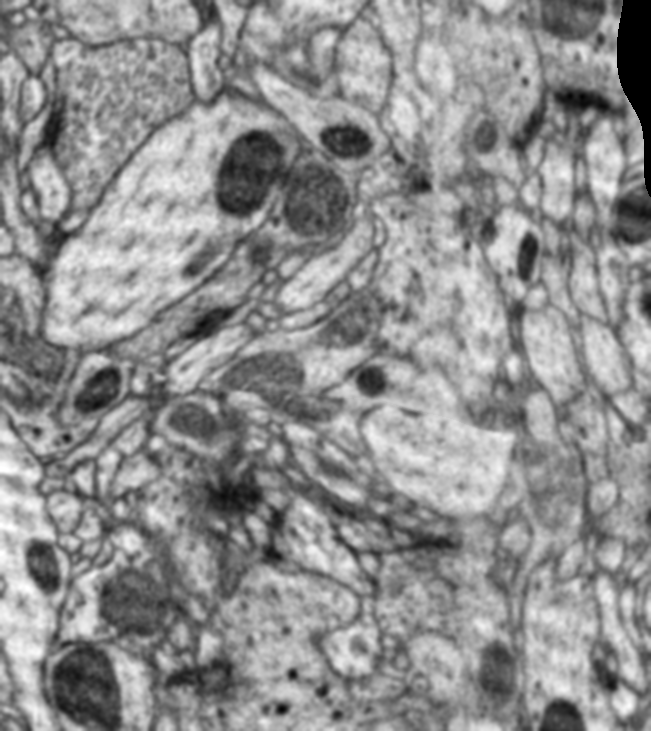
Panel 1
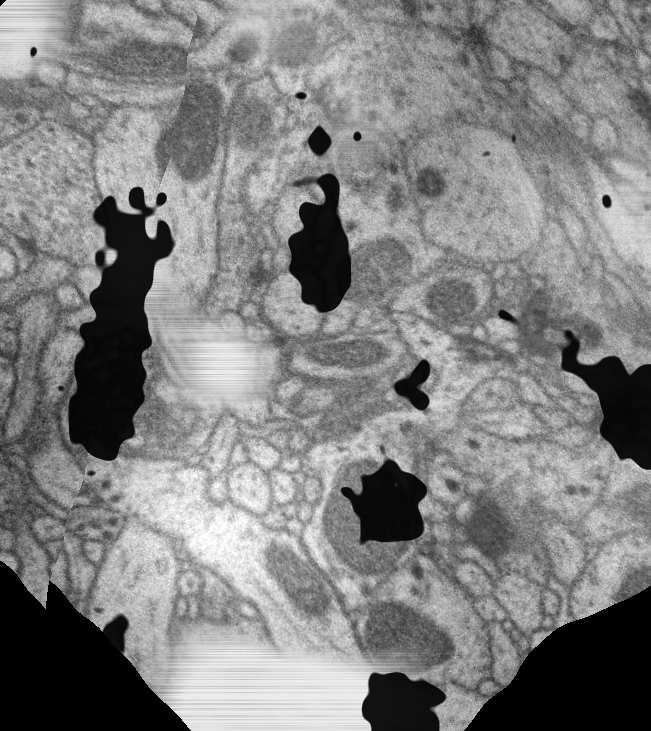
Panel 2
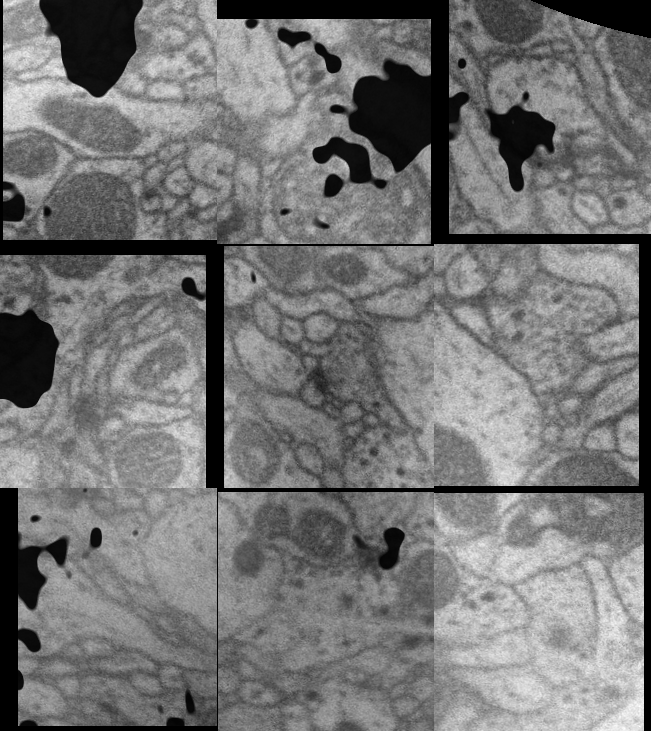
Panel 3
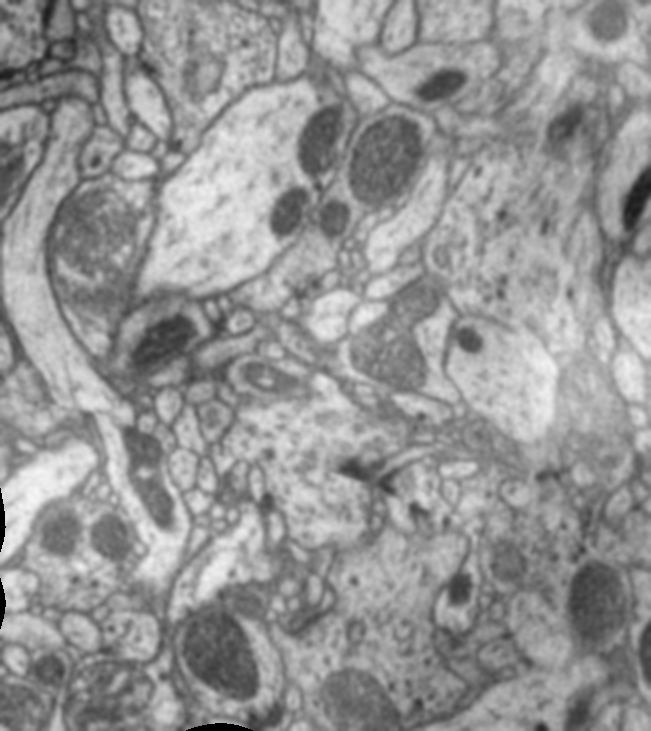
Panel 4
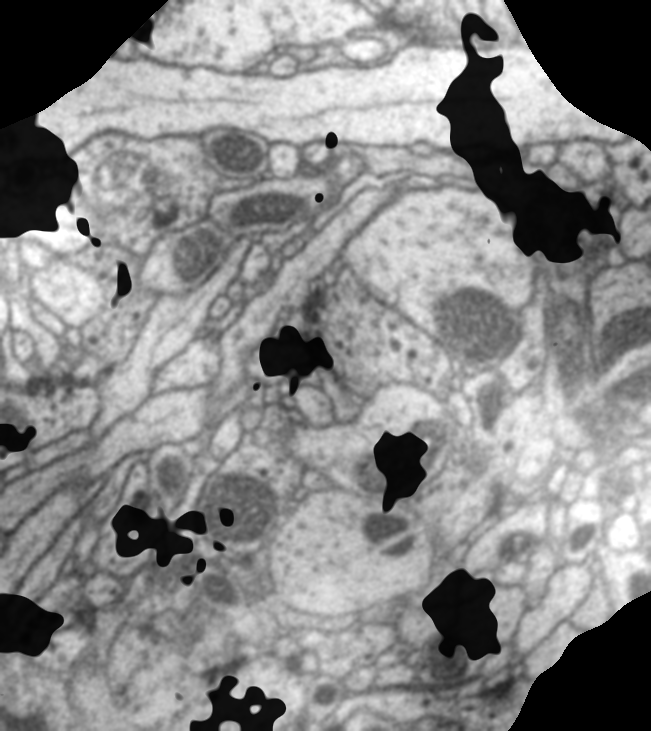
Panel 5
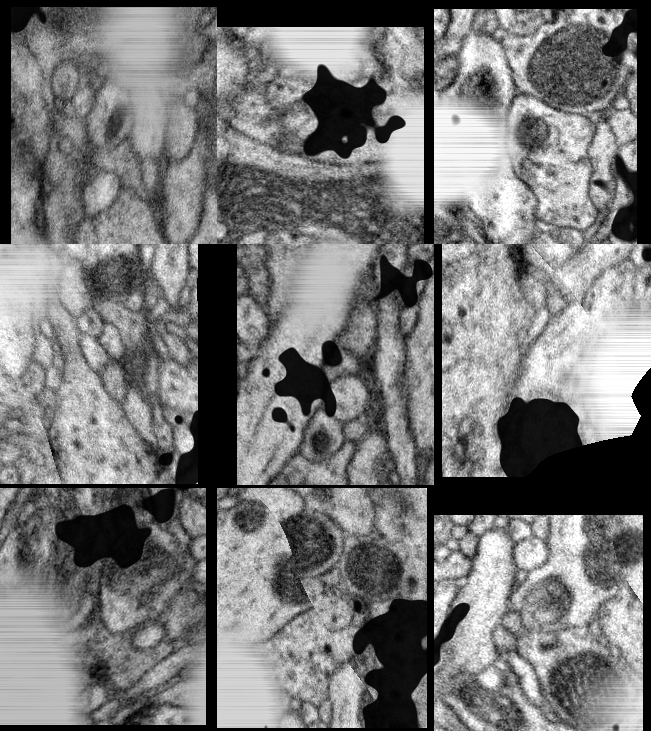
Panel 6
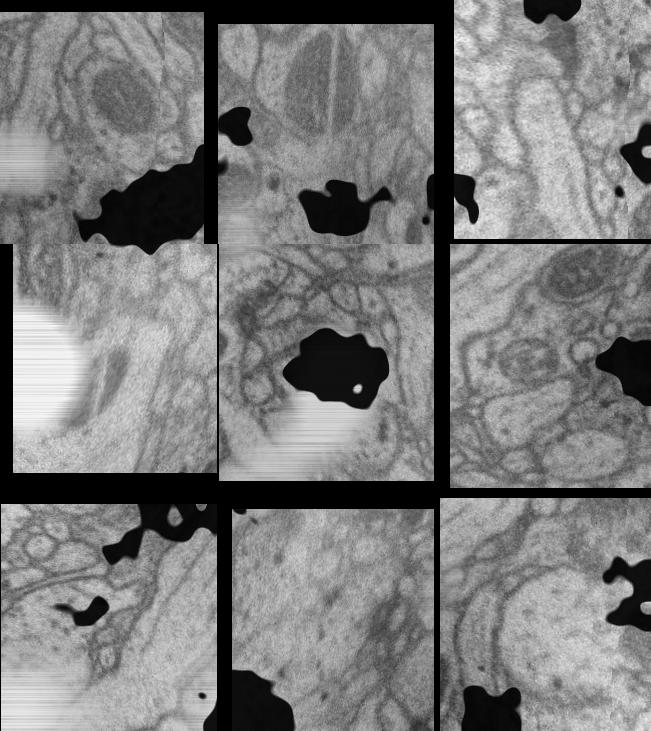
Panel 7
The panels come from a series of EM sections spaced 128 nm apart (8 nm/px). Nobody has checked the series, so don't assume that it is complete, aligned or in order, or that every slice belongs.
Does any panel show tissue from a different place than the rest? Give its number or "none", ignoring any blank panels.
none

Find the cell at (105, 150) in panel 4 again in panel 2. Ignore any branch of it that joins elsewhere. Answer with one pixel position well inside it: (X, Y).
(39, 315)

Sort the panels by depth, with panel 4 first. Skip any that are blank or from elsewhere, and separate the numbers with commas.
4, 1, 2, 3, 6, 5, 7

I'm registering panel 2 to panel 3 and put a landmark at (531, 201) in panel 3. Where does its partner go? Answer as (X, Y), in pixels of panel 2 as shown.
(43, 316)

